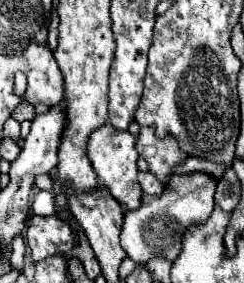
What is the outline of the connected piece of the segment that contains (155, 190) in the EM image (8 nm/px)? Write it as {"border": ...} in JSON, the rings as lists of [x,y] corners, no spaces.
{"border":[[[139,171],[139,183],[143,193],[147,195],[161,195],[165,187],[161,187],[161,183],[157,183],[157,177],[151,171]]]}

